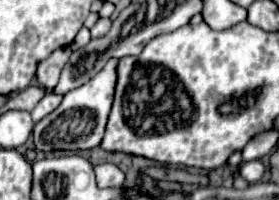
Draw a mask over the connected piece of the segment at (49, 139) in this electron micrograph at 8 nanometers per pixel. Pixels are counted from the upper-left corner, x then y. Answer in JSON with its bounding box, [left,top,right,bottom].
[32,59,118,153]

